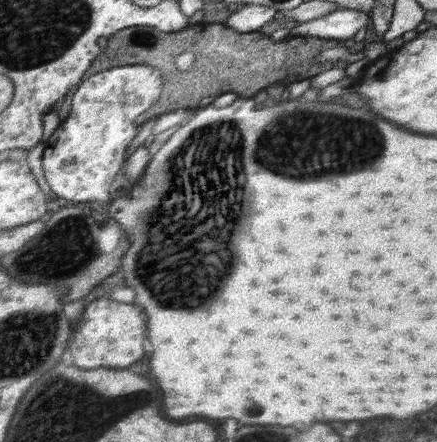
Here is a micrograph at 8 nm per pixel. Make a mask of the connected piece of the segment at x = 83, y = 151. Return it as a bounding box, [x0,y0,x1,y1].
[42,65,167,202]

